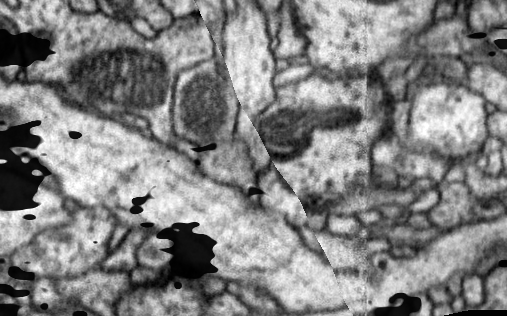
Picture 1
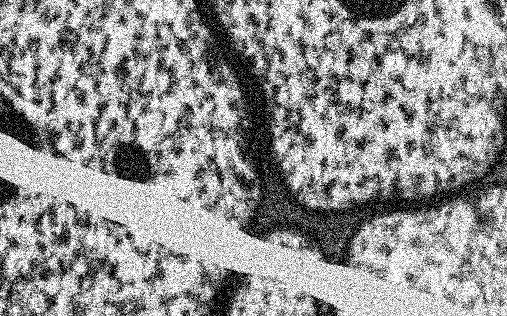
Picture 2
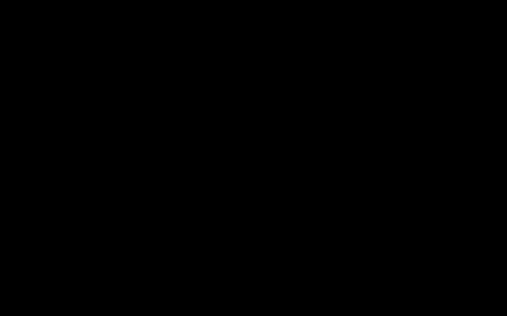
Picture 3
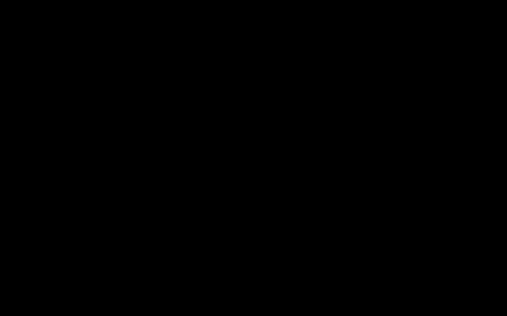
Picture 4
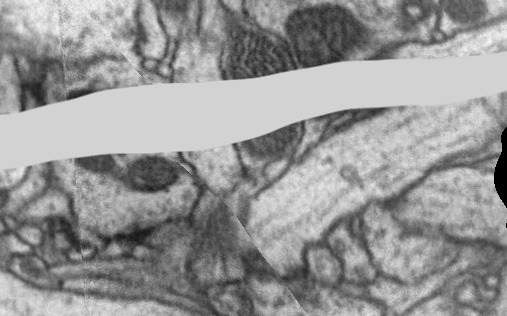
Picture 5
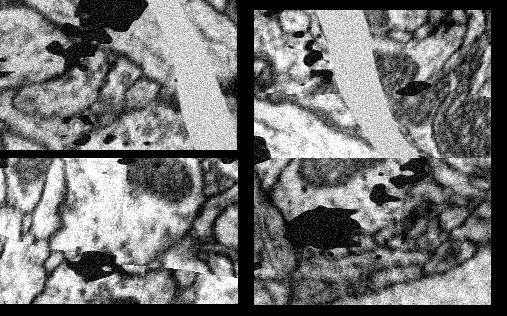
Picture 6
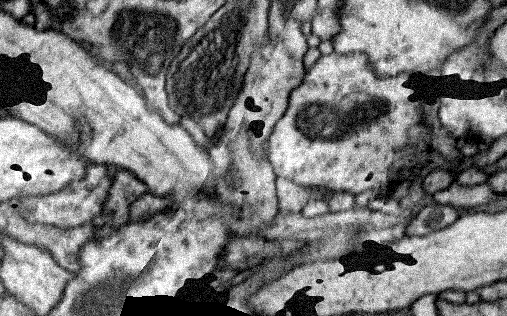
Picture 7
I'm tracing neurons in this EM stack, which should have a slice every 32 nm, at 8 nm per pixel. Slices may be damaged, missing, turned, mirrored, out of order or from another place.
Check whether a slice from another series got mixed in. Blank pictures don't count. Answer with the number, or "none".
2

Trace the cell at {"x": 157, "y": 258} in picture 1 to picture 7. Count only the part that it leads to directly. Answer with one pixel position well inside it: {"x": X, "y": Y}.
{"x": 149, "y": 205}

